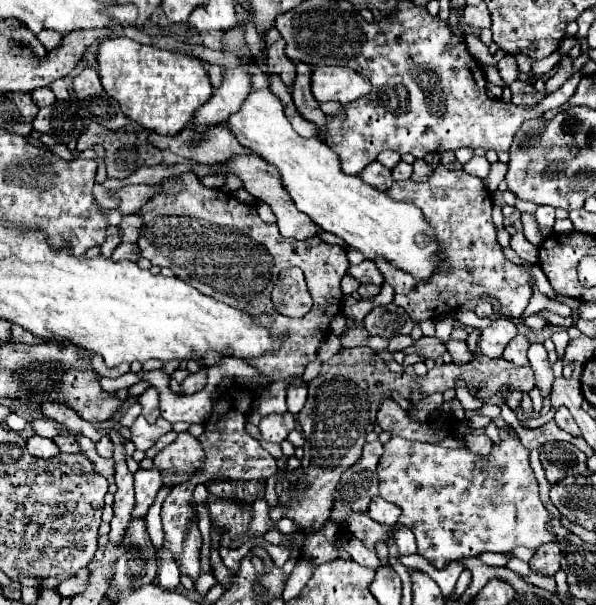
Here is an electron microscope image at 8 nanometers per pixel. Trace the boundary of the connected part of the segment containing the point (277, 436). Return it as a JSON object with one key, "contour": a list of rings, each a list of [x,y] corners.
{"contour":[[[289,411],[281,413],[281,415],[271,413],[271,415],[263,417],[261,425],[259,425],[263,439],[273,441],[273,443],[285,441],[287,435],[293,431],[293,427],[295,427],[295,417]]]}

